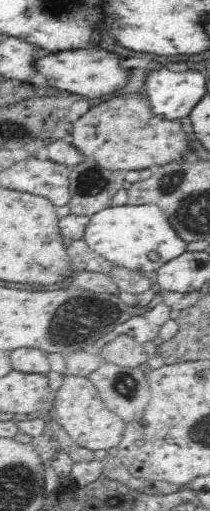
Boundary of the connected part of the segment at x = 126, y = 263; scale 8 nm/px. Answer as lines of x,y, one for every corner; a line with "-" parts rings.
154,204
107,207
91,215
83,239
115,266
140,272
157,271
168,261
174,261
188,251
188,242
178,237
176,230
168,223
164,210

